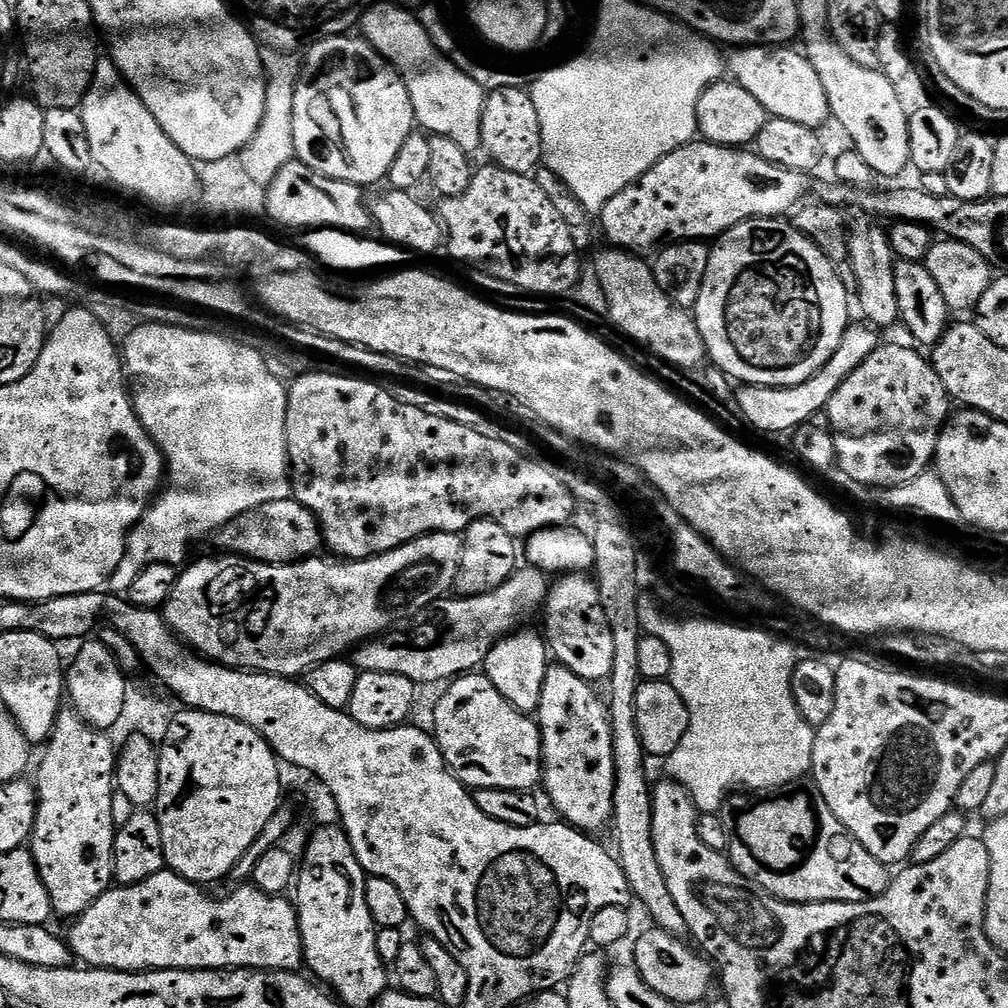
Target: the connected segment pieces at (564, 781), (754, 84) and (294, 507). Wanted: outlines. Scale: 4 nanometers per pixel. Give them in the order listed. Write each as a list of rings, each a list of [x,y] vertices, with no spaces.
[[[563,666],[549,667],[546,674],[546,682],[542,682],[542,702],[538,709],[538,723],[540,726],[540,736],[544,739],[544,770],[542,773],[542,788],[548,791],[548,796],[552,799],[552,804],[561,812],[563,819],[571,824],[573,828],[579,828],[585,834],[596,834],[599,828],[609,827],[610,821],[613,819],[613,796],[616,786],[615,759],[612,756],[612,718],[609,712],[609,705],[606,703],[605,697],[599,696],[595,692],[593,685],[572,673],[568,668]]]
[[[740,46],[733,51],[736,53],[732,60],[730,56],[726,68],[733,81],[762,102],[769,117],[786,118],[790,122],[802,122],[802,126],[807,128],[823,129],[832,111],[822,78],[818,78],[818,70],[810,66],[804,55],[799,51],[791,52],[790,49],[788,46]]]
[[[295,498],[275,500],[269,504],[258,506],[238,518],[234,518],[229,524],[224,524],[215,533],[214,541],[221,553],[239,554],[249,560],[260,560],[263,564],[295,564],[298,560],[309,559],[321,551],[324,544],[324,532],[320,528],[320,522],[312,511],[299,504]]]

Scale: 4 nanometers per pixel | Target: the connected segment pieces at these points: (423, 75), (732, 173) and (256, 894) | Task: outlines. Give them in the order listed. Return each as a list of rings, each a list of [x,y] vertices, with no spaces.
[[[379,4],[365,11],[362,17],[362,36],[404,79],[416,115],[416,124],[432,136],[454,138],[454,142],[458,142],[458,146],[462,146],[462,150],[469,154],[480,152],[485,88],[478,86],[474,78],[467,76],[436,47],[430,33],[413,13],[411,16],[404,8]]]
[[[693,142],[683,144],[678,150],[666,154],[666,158],[657,162],[641,180],[634,181],[620,194],[615,194],[598,213],[598,219],[608,235],[609,245],[633,254],[648,254],[644,252],[651,253],[665,242],[711,241],[747,220],[787,217],[807,197],[804,195],[808,192],[808,180],[809,173],[786,170],[782,166],[766,162],[766,158],[743,147]]]
[[[165,870],[146,878],[137,884],[113,886],[102,898],[92,903],[81,916],[71,921],[72,929],[66,932],[66,939],[75,955],[80,956],[89,968],[112,968],[116,972],[151,972],[158,968],[265,968],[271,972],[291,972],[301,967],[304,958],[304,942],[300,937],[300,919],[296,916],[296,906],[291,899],[284,896],[268,896],[254,886],[236,886],[229,896],[215,900],[207,896],[199,884],[179,876],[177,872]]]

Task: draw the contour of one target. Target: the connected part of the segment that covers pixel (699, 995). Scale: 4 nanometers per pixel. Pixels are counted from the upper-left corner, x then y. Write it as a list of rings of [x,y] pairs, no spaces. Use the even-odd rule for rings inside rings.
[[[663,930],[651,931],[641,934],[640,941],[636,944],[636,960],[634,959],[634,966],[646,986],[650,986],[650,990],[658,990],[658,994],[674,1001],[678,1006],[698,1003],[712,988],[711,966],[703,960],[705,957],[691,943],[684,944],[688,942],[681,937]]]

